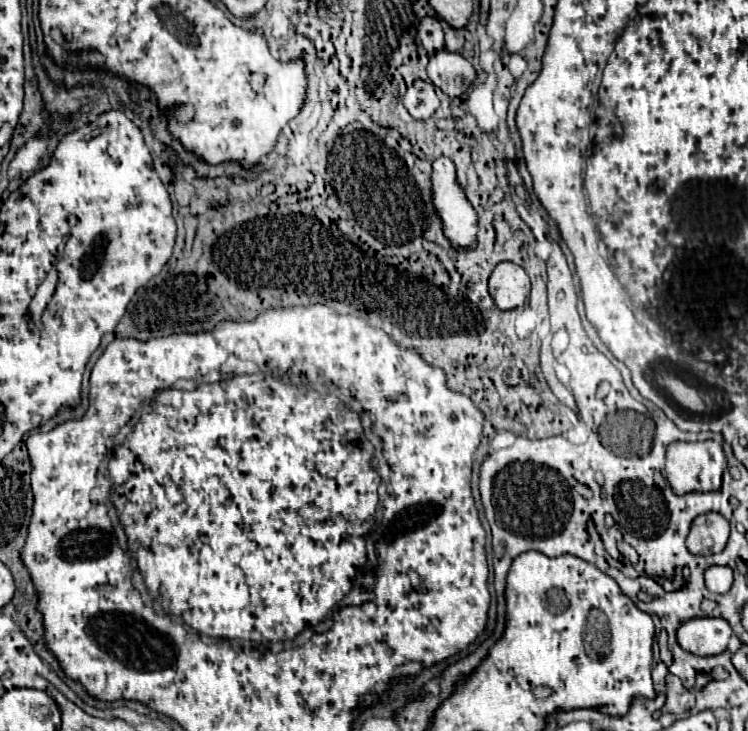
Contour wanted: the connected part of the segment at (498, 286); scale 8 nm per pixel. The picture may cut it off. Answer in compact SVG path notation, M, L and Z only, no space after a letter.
M501 262L489 276L489 294L499 310L513 310L525 304L531 290L527 272L513 264Z

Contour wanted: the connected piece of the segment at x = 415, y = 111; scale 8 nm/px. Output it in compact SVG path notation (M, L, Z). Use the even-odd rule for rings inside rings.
M415 80L407 88L407 92L403 96L403 104L405 104L405 108L409 110L409 114L413 118L417 118L417 120L429 118L435 112L435 108L439 106L439 99L435 93L434 85L428 83L428 93L425 96L425 82Z

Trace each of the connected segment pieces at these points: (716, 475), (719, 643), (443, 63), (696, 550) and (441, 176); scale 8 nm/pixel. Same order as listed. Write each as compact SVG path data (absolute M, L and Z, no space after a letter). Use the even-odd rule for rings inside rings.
M713 440L703 442L673 442L667 448L667 466L665 478L671 484L675 494L689 494L689 492L713 492L721 488L721 474L727 468L727 460L723 454L721 444Z
M693 618L681 624L677 642L691 654L715 656L727 650L731 634L731 626L721 618Z
M447 50L439 52L431 64L427 66L427 74L431 82L441 88L451 98L461 96L469 84L475 80L473 66L459 54L451 54Z
M707 512L693 520L687 548L691 554L709 556L725 548L729 540L729 522L719 512Z
M437 158L433 162L433 172L431 172L431 198L433 198L433 208L437 216L441 218L443 224L443 234L451 242L455 250L473 250L477 246L477 212L471 206L471 202L465 196L465 190L457 182L455 174L455 164L451 158Z

